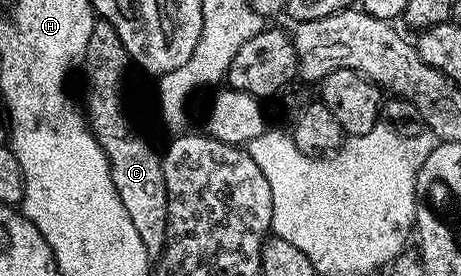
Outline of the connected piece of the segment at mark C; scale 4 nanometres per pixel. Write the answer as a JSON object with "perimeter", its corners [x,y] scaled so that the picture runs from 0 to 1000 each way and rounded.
{"perimeter":[[[210,65],[195,120],[195,149],[178,217],[180,243],[182,272],[191,283],[187,442],[234,572],[247,685],[256,685],[256,714],[291,812],[291,833],[299,841],[299,862],[308,870],[323,942],[345,942],[356,920],[364,855],[364,703],[356,580],[343,533],[338,547],[336,525],[312,493],[310,467],[286,420],[286,388],[278,377],[278,254],[289,254],[291,232],[273,163],[265,163],[265,134],[256,134],[247,91],[239,91],[228,69]]]}

